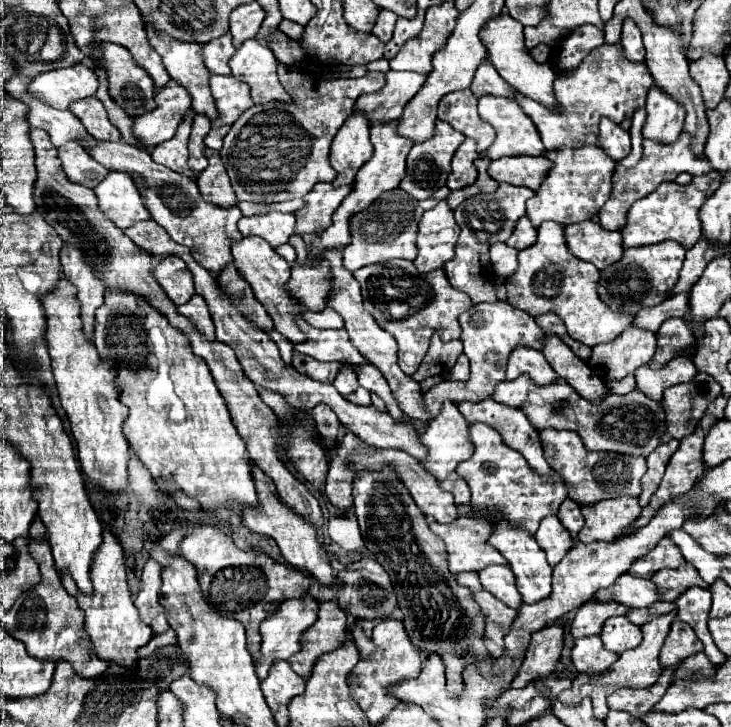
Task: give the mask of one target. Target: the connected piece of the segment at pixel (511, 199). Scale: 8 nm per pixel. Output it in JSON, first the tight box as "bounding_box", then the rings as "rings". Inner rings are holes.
{"bounding_box":[444,184,534,304],"rings":[[[500,184],[494,194],[478,194],[474,198],[468,198],[454,210],[456,222],[460,224],[462,232],[456,242],[456,256],[450,260],[444,270],[448,274],[450,284],[456,290],[466,292],[474,304],[480,302],[496,302],[496,290],[494,290],[494,272],[490,272],[490,258],[488,248],[496,242],[506,242],[518,222],[526,214],[526,200],[532,198],[534,192],[530,188],[520,188],[512,184]]]}

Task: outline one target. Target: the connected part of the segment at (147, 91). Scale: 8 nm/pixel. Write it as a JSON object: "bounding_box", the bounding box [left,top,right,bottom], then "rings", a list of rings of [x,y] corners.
{"bounding_box":[94,44,156,118],"rings":[[[102,44],[94,54],[102,54],[102,64],[110,82],[110,96],[116,104],[134,118],[156,108],[156,86],[150,74],[134,62],[132,54],[124,46]]]}

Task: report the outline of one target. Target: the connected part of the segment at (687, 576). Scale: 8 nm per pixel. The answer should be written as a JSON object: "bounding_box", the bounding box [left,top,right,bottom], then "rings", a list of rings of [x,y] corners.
{"bounding_box":[652,564,708,602],"rings":[[[684,564],[678,570],[660,570],[652,576],[652,580],[656,582],[658,592],[662,594],[662,600],[668,602],[674,602],[680,594],[684,594],[692,586],[708,588],[708,584],[700,578],[700,574],[690,564]]]}

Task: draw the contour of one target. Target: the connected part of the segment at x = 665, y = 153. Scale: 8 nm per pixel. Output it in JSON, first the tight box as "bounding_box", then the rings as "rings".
{"bounding_box":[598,132,712,230],"rings":[[[686,132],[674,144],[656,144],[652,140],[644,140],[642,160],[634,168],[616,166],[614,176],[612,176],[612,194],[610,194],[608,202],[602,206],[602,210],[598,212],[600,226],[604,230],[622,230],[626,226],[626,214],[628,214],[630,206],[636,200],[644,198],[646,194],[654,192],[658,188],[658,184],[662,184],[662,182],[674,182],[676,176],[682,174],[682,172],[688,172],[688,174],[696,176],[696,174],[708,174],[710,170],[712,170],[710,162],[694,158],[694,154],[690,150],[690,136]]]}

